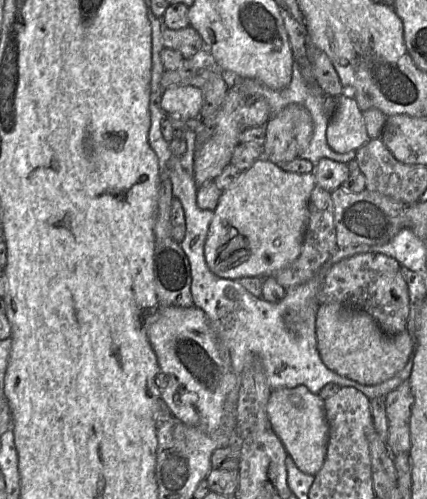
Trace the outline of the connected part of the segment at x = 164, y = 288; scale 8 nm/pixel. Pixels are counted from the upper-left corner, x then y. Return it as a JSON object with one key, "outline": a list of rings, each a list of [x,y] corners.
{"outline":[[[172,237],[155,242],[154,282],[161,307],[193,306],[190,264]]]}

